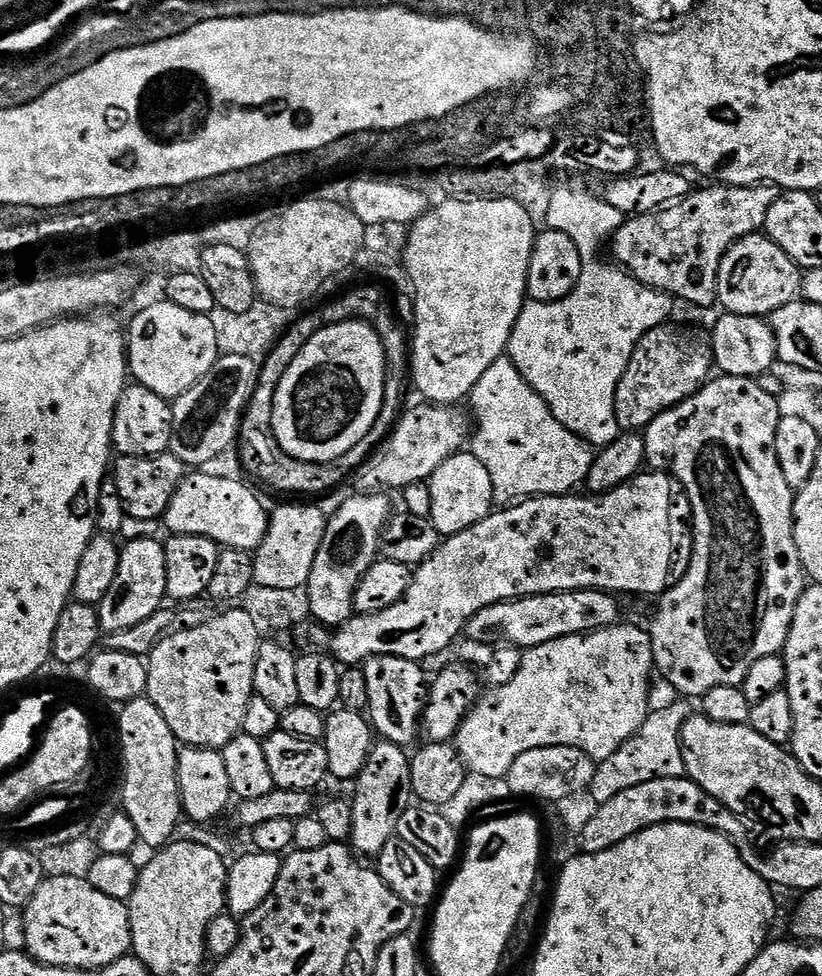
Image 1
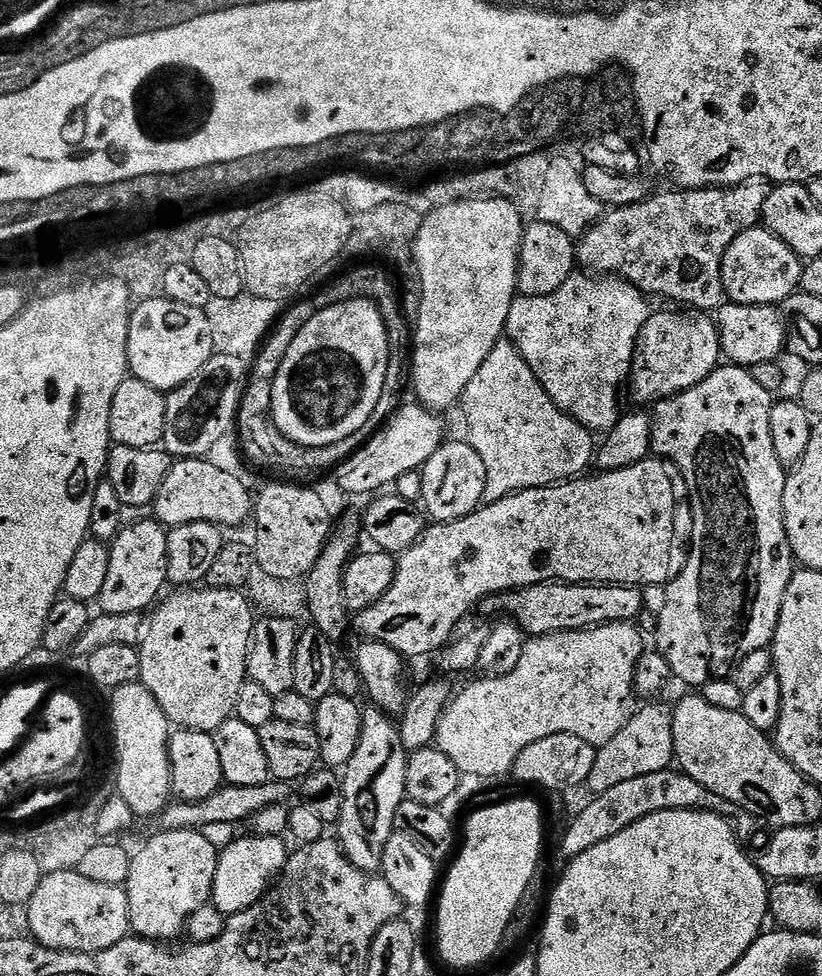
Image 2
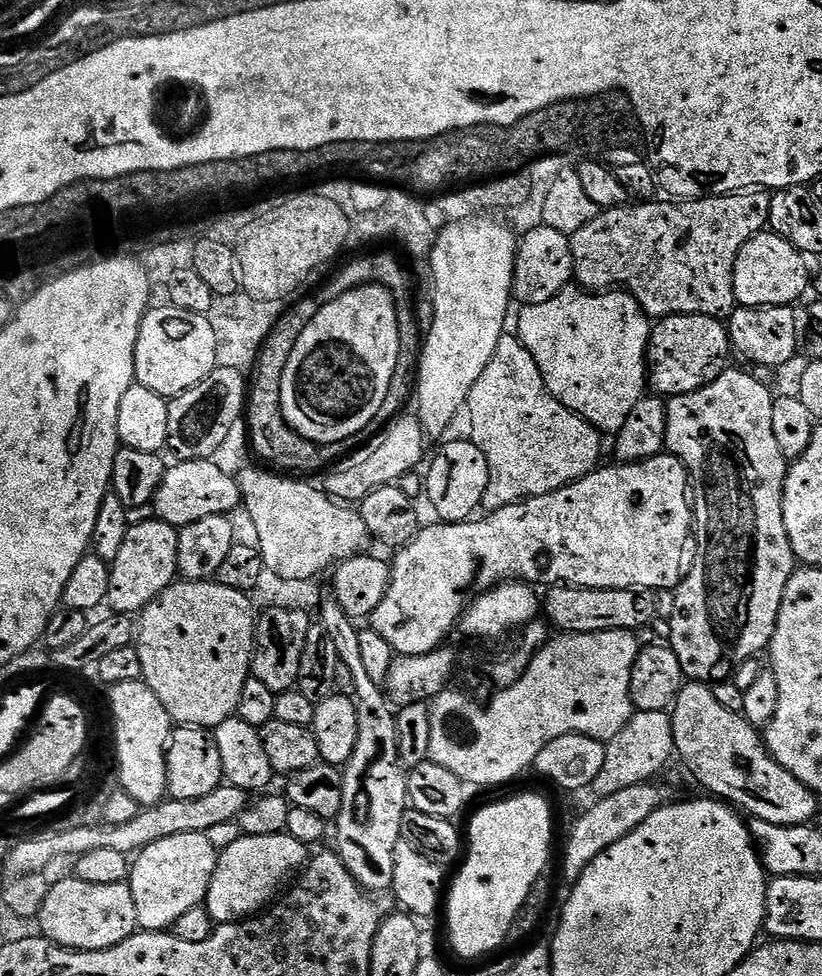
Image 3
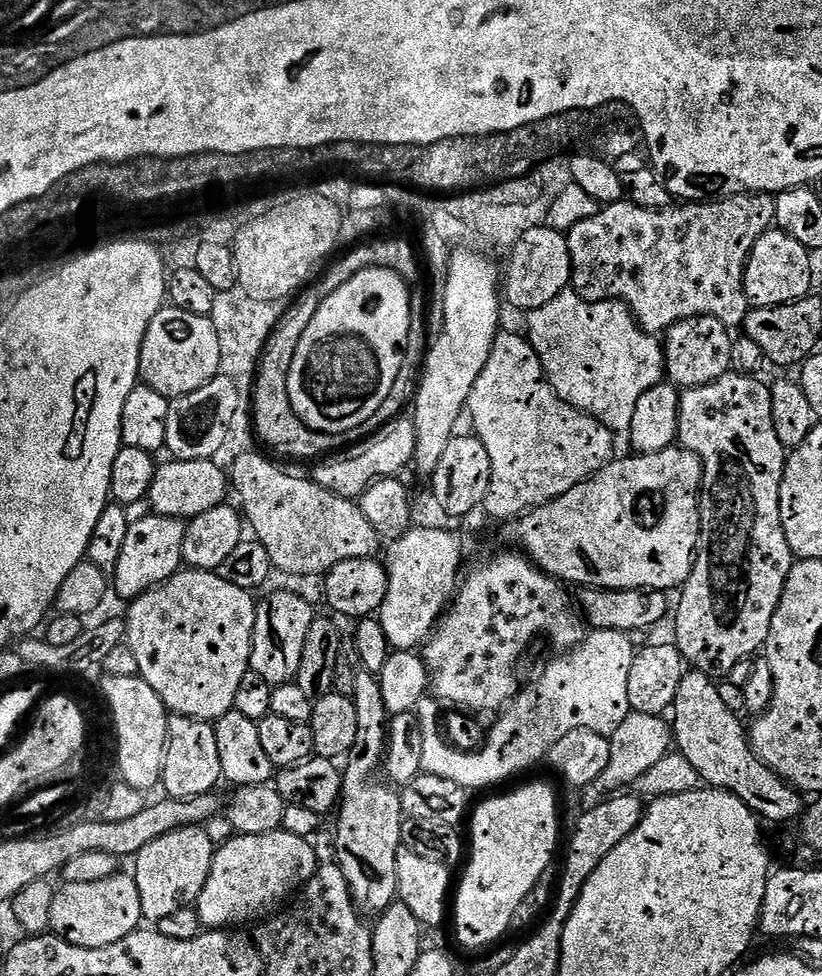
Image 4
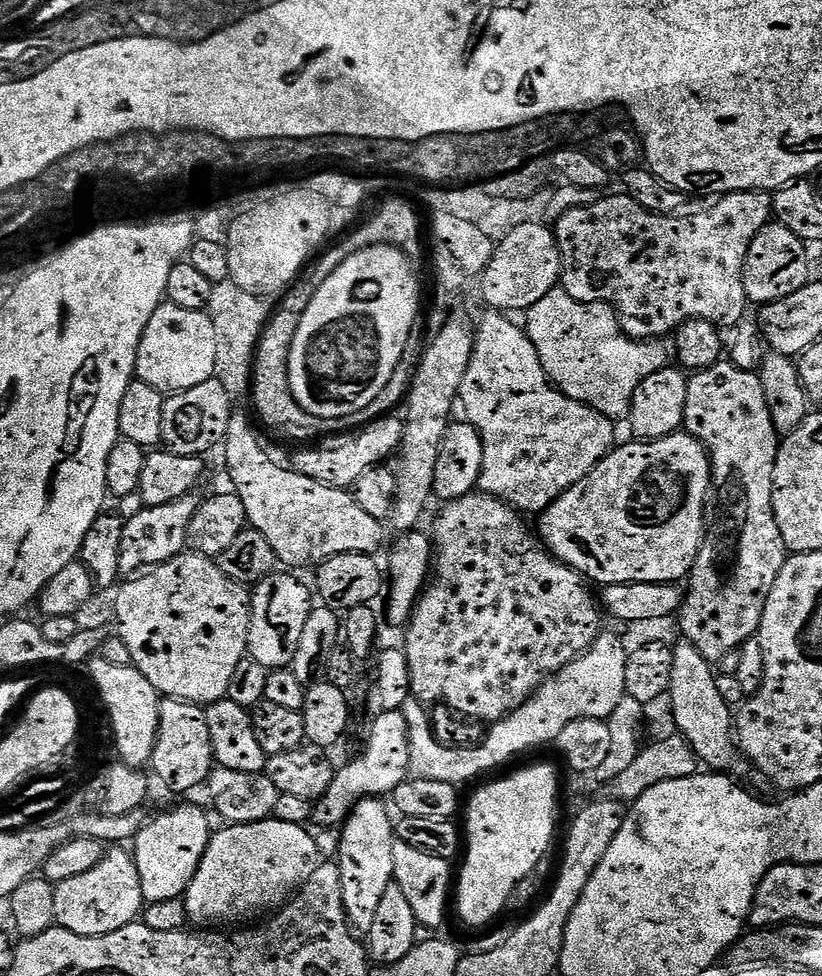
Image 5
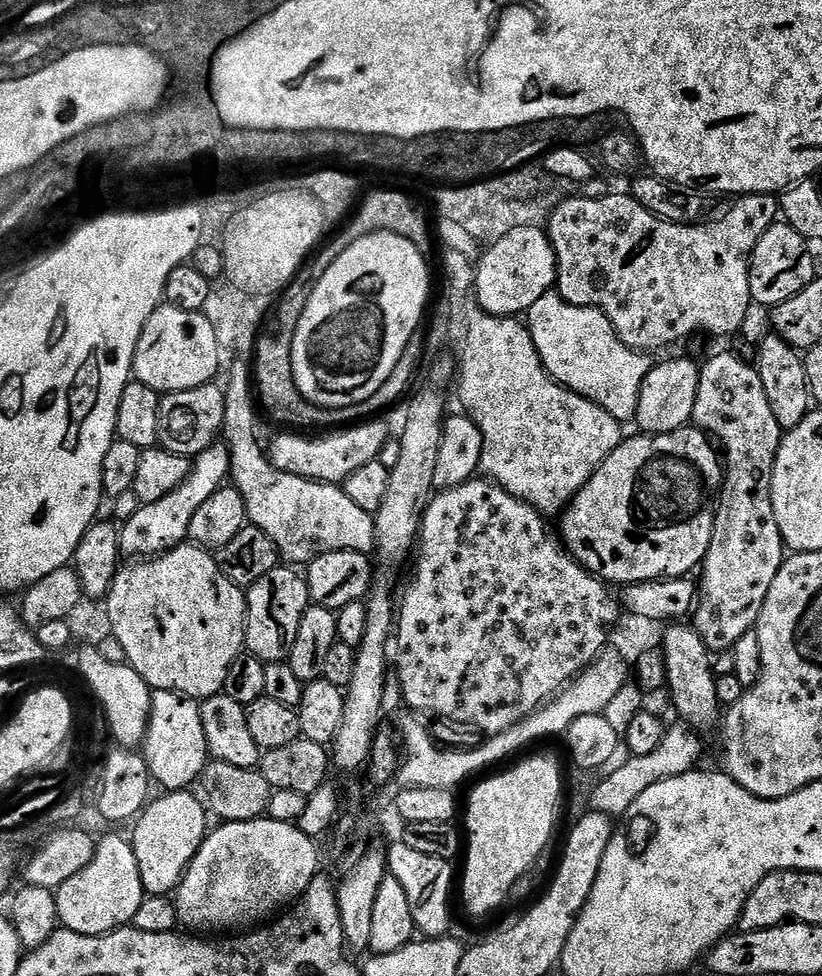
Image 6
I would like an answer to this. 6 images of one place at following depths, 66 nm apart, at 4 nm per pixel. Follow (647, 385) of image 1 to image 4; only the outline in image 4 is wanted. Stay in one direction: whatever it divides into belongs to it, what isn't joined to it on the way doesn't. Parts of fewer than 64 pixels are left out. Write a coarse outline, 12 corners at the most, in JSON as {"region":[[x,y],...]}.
{"region":[[691,316],[662,336],[677,389],[709,384],[733,367],[729,325]]}

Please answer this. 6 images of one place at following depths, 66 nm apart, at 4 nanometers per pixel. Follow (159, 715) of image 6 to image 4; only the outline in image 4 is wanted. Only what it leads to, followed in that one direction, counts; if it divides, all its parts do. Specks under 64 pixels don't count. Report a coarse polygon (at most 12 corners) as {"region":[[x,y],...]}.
{"region":[[169,715],[160,784],[173,800],[221,780],[215,727]]}

